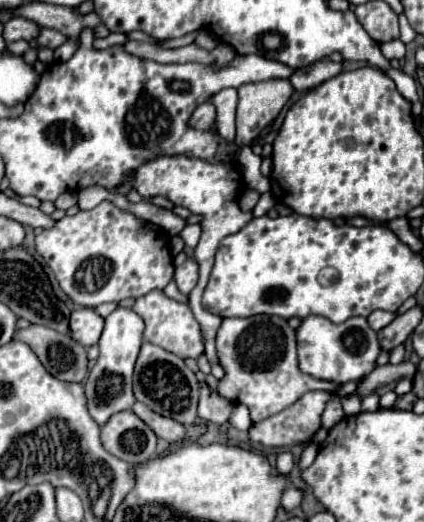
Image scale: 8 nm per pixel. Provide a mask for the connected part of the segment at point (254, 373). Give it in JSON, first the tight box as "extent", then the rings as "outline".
{"extent":[216,314,338,422],"outline":[[[256,314],[248,318],[224,318],[216,334],[216,350],[220,366],[226,372],[226,376],[218,382],[218,392],[236,404],[246,404],[250,408],[252,422],[260,422],[288,408],[310,390],[338,388],[338,384],[312,380],[312,376],[304,376],[298,370],[296,336],[288,322],[280,316]]]}

